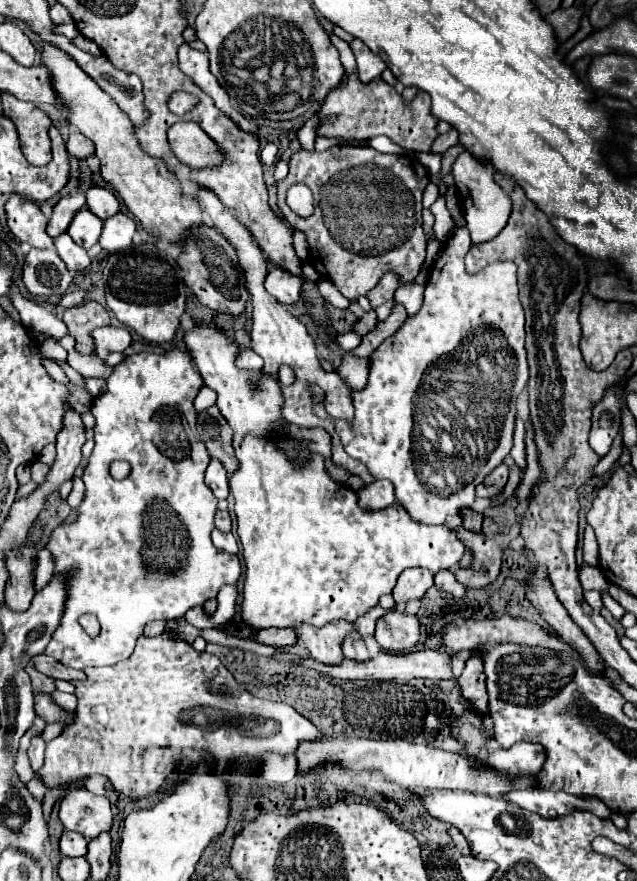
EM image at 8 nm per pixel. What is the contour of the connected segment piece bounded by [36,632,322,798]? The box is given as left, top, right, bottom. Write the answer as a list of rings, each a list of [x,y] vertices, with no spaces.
[[[164,632],[156,638],[140,636],[128,660],[104,668],[84,668],[88,678],[74,682],[78,696],[76,718],[58,738],[46,744],[44,766],[36,770],[36,776],[46,788],[56,788],[90,774],[102,774],[112,782],[116,792],[130,798],[144,798],[154,796],[182,760],[200,764],[210,756],[216,762],[234,764],[240,758],[258,758],[268,750],[280,754],[294,752],[300,740],[322,738],[320,730],[292,706],[256,698],[238,684],[232,688],[232,678],[224,680],[228,692],[210,690],[212,680],[218,676],[218,666],[220,660],[216,656],[208,652],[198,654],[176,634]]]

